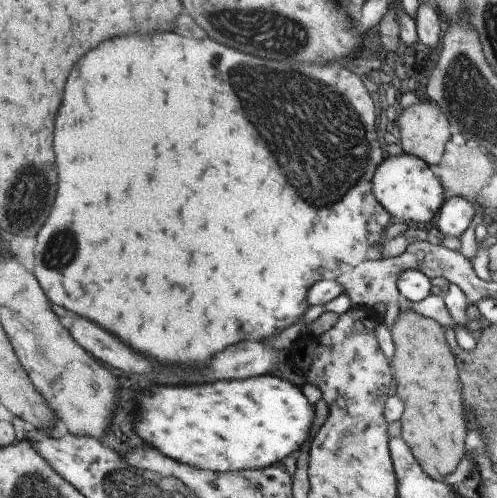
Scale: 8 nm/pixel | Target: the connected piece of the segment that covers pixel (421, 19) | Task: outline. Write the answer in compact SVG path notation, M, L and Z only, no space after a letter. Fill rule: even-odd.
M432 1L427 3L420 2L415 14L418 41L434 52L434 60L438 53L438 48L440 47L440 42L438 41L440 40L440 33L443 31L438 16L438 10L435 8Z

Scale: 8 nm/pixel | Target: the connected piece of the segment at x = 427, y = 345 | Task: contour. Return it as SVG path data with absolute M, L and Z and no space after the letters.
M413 308L402 309L399 312L399 317L393 322L391 335L395 344L395 353L390 360L393 387L404 405L404 414L400 420L402 440L410 447L421 469L430 478L444 482L444 477L454 472L457 464L460 464L465 456L467 426L463 417L463 384L457 369L456 356L446 343L443 326L436 319L425 317Z

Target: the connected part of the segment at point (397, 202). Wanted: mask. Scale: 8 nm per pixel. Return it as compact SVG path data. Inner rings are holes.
M408 153L390 155L383 159L380 166L376 169L372 179L371 191L376 200L394 218L407 222L409 225L435 220L444 204L444 187L440 183L429 164L421 158Z

